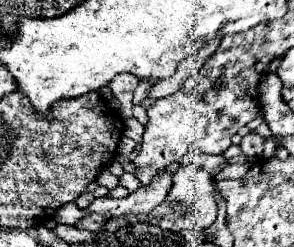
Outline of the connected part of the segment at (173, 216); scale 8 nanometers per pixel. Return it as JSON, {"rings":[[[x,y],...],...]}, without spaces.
{"rings":[[[184,165],[176,171],[172,179],[172,187],[166,195],[166,199],[152,211],[148,213],[148,223],[158,225],[168,231],[184,231],[184,229],[196,229],[204,231],[210,227],[218,215],[218,203],[216,197],[212,195],[212,175],[204,171],[202,165]]]}

